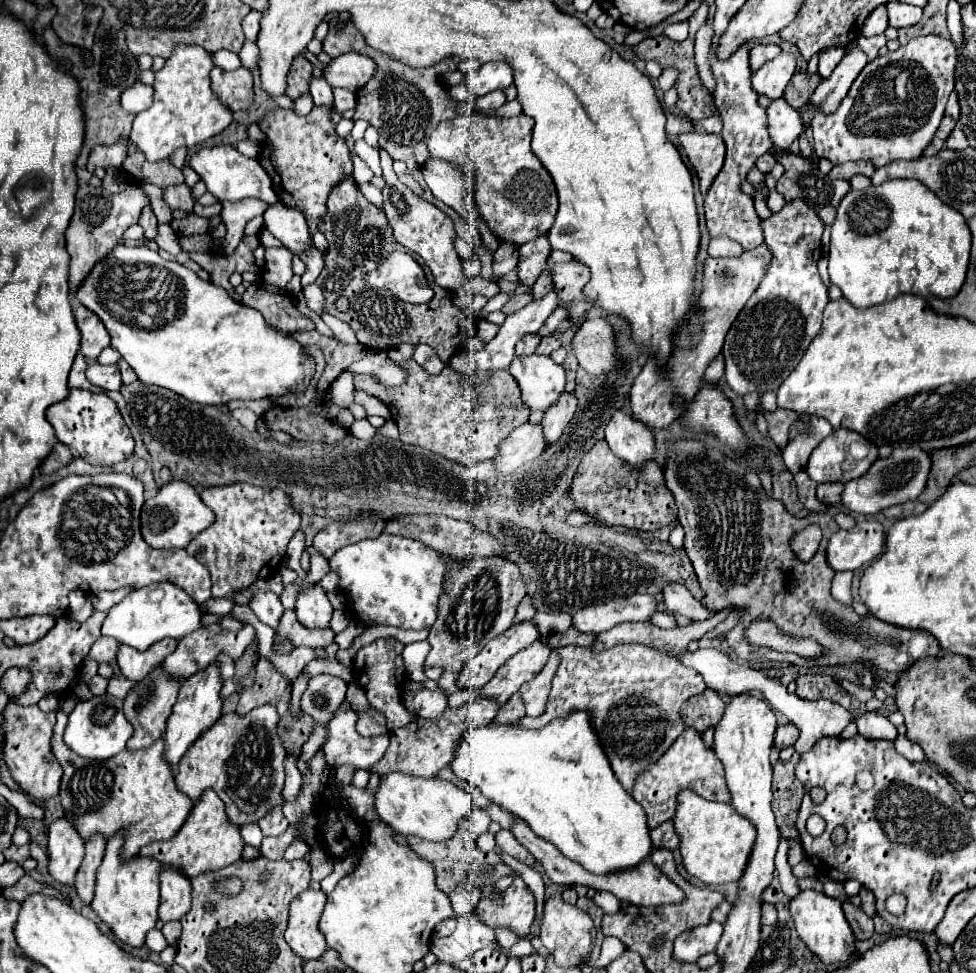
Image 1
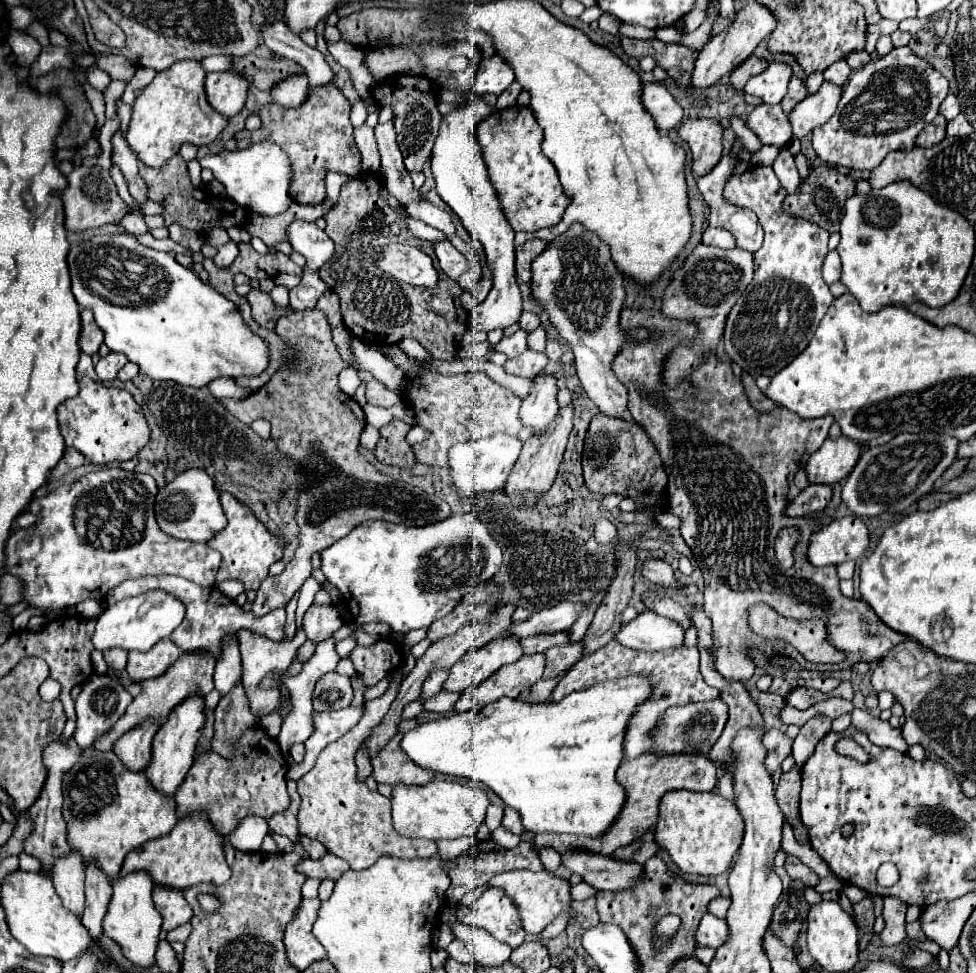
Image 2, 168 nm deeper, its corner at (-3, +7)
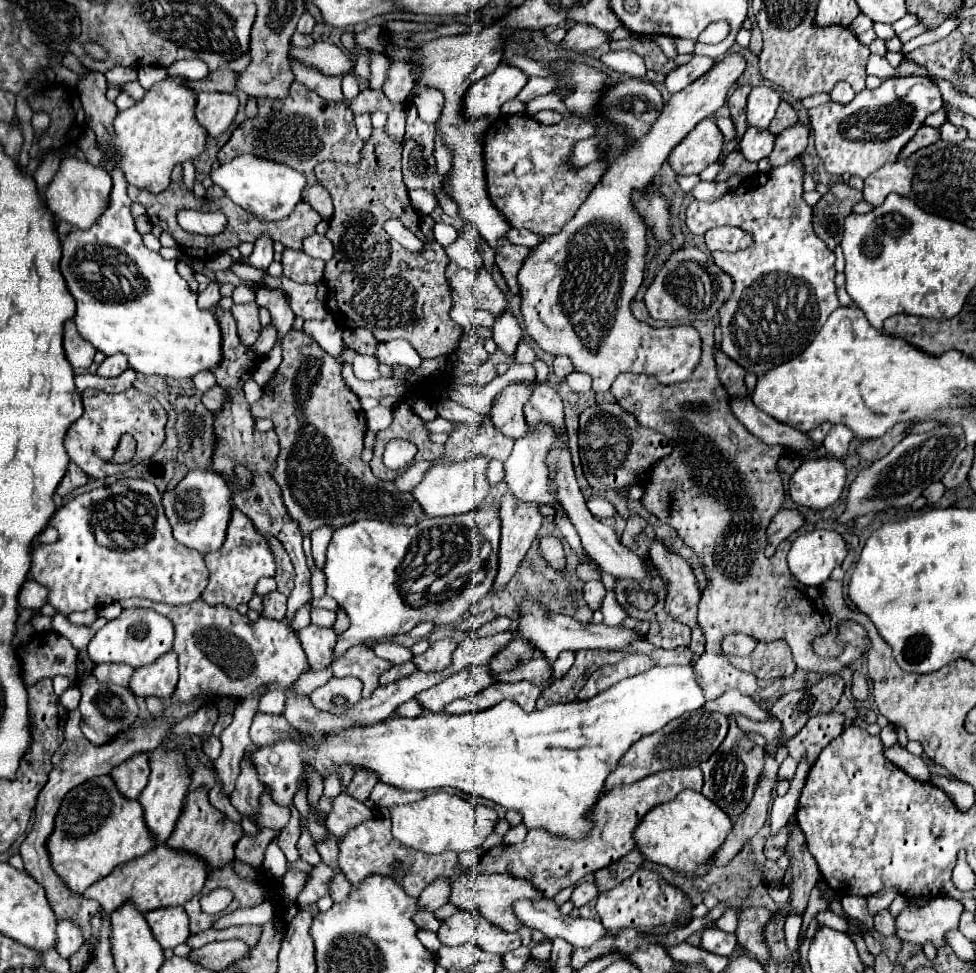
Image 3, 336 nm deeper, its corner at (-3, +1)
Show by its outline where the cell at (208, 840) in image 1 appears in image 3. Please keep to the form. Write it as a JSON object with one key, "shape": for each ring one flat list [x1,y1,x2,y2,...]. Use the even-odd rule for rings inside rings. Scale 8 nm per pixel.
{"shape":[[167,844,155,846,141,858,135,858,127,864,121,864,111,872,111,876,99,880,83,896,97,900,107,914,117,910,123,902,131,900,141,912,149,912,163,906,183,906,187,900,197,896,205,884,207,868,195,860,195,856,183,856,183,852,171,852]]}

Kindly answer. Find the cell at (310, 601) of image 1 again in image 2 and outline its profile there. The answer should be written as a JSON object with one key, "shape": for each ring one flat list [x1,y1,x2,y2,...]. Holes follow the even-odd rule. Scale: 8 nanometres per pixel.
{"shape":[[309,606,303,616,303,630,311,642,323,642,331,638,335,630,343,626,343,618,335,606]]}

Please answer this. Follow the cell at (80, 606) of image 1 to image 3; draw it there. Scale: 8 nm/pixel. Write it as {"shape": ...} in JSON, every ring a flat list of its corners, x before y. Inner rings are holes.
{"shape":[[115,602,115,604,107,604,107,606,101,606,97,608,97,616,99,618,105,618,105,620,111,620,111,618,117,618,121,614,121,606]]}

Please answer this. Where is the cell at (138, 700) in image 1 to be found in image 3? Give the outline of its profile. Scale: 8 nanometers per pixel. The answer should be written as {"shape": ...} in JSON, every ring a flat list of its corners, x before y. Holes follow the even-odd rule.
{"shape":[[145,752,131,756,111,772,111,778,117,782,117,788,127,798,137,798,141,794,141,790,147,784,147,776,149,776,149,754]]}

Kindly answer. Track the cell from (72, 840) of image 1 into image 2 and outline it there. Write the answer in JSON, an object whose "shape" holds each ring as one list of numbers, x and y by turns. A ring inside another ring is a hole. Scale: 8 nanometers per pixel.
{"shape":[[73,850,67,854,67,858,59,858,59,862,55,862,51,872,51,880,55,884,59,898,63,900,63,906,75,916,81,916,85,908,83,878,85,878,83,860]]}

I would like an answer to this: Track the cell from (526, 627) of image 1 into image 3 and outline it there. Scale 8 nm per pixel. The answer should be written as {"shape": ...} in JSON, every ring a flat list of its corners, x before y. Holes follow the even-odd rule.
{"shape":[[487,664,475,666,475,668,463,668,463,672,451,674,447,680,437,684,435,688,423,690,417,694,417,700,421,706,429,712,441,712,447,704,451,704,457,698,465,698,471,694,479,694,487,686,497,682,497,674,487,668]]}

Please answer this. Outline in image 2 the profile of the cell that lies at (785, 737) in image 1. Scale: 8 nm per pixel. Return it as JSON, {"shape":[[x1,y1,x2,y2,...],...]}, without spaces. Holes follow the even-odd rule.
{"shape":[[769,730,765,736,763,736,763,746,767,746,767,758,765,758,765,768,769,774,773,774,781,762,791,754,791,744,793,740,779,732,779,730]]}

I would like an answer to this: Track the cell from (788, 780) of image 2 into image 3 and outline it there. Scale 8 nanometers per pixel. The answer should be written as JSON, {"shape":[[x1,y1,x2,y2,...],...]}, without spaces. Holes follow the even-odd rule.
{"shape":[[795,814,787,822,787,828,789,828,789,838,787,838,785,856,789,858,791,864,789,864,783,880,787,880,787,888,791,890,791,906,793,906,795,914,803,916,803,912,807,908,809,892,821,878,821,872,819,872,815,858,807,850,805,836,803,836,801,828,797,826]]}

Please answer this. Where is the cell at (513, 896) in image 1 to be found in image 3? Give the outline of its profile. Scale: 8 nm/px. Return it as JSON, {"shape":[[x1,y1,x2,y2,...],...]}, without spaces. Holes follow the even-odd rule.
{"shape":[[479,912,453,914,451,918,443,920,437,936,443,946,459,946,469,942,493,954,505,954,521,946,519,934,503,932,497,924,483,920]]}

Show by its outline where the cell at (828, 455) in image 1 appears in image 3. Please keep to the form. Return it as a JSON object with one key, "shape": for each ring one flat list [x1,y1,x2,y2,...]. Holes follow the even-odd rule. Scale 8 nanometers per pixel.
{"shape":[[837,458,803,460,789,482,789,494,795,504,821,510,839,500,845,476,847,468]]}

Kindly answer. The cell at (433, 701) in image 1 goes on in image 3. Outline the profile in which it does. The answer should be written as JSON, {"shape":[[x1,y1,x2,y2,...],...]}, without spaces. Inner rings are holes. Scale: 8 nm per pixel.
{"shape":[[443,638,435,644,429,646,429,650,421,656,413,656,411,662,417,666,417,670,421,672,443,672,445,668,451,666,451,660,453,660,453,650,457,648,457,644,449,638]]}

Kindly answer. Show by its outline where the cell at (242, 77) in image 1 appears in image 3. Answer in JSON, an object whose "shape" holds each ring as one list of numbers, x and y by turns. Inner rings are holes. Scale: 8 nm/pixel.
{"shape":[[201,92,197,96,197,120,207,130,209,136,223,134,239,108,239,98,235,94,225,92]]}

